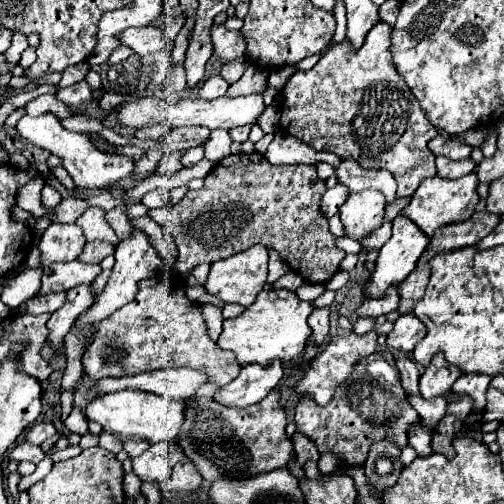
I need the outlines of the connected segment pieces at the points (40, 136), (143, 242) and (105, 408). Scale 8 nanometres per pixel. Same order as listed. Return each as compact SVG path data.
M45 112L37 118L23 116L17 122L17 132L31 144L37 144L37 146L49 150L51 154L59 156L63 160L63 168L71 174L71 178L75 180L75 184L79 188L105 188L105 186L113 184L115 180L121 180L121 178L133 174L133 170L135 170L135 158L121 156L121 154L105 156L105 152L97 152L97 148L93 148L93 144L89 140L89 136L67 130L63 126L61 118L55 116L53 112Z
M133 228L129 238L121 240L117 244L117 250L115 250L115 266L113 266L113 272L109 276L109 282L105 286L105 290L101 292L99 300L95 306L91 306L89 310L85 310L81 316L79 316L79 324L83 328L83 336L87 338L87 342L91 340L91 334L93 334L93 324L103 320L105 316L111 316L117 308L125 306L127 302L133 300L133 296L137 294L137 284L139 280L145 280L145 278L153 278L161 268L165 266L163 258L159 256L157 248L151 244L151 238L139 230L139 228Z
M123 390L99 396L87 404L87 420L95 420L103 426L105 432L115 436L135 436L147 440L149 444L165 442L165 440L179 440L179 430L183 422L187 398L173 400L167 396L157 396L153 392L137 392L137 390Z

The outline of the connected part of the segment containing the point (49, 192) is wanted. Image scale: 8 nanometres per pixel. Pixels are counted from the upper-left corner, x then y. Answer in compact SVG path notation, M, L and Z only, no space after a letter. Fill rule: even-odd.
M45 184L43 192L41 192L41 200L43 200L45 208L53 208L53 206L57 206L61 202L61 194L51 184Z

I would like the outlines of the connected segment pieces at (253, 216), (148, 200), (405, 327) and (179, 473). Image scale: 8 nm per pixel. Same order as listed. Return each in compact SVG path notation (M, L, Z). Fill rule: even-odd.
M249 154L223 158L205 176L201 190L189 190L185 198L169 210L165 228L179 248L173 270L181 278L189 278L193 268L203 262L213 264L253 244L263 244L277 250L305 282L327 284L339 272L345 252L335 246L335 236L321 212L321 196L325 190L325 180L317 176L311 164L273 166Z
M157 188L157 190L153 190L153 192L147 192L147 194L141 198L141 202L143 202L147 208L161 208L161 206L169 204L169 190Z
M415 314L399 316L393 330L387 334L387 346L401 352L413 352L413 348L425 338L425 326Z
M191 462L185 464L177 464L173 468L173 474L169 476L169 480L165 480L161 484L161 490L173 490L173 492L195 492L199 488L199 484L203 482L201 474L197 472L197 468Z

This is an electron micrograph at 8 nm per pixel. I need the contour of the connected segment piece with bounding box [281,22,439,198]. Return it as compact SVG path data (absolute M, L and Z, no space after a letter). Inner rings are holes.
M377 22L365 38L359 50L351 50L347 42L335 44L329 52L309 72L295 72L281 90L281 128L285 134L313 146L315 150L333 152L341 158L353 158L363 168L385 168L389 170L397 184L397 196L413 196L421 180L433 178L435 156L427 142L439 134L439 130L429 122L417 98L397 74L391 60L391 26Z

